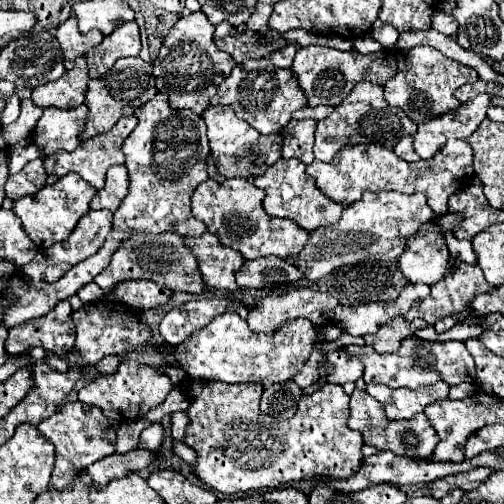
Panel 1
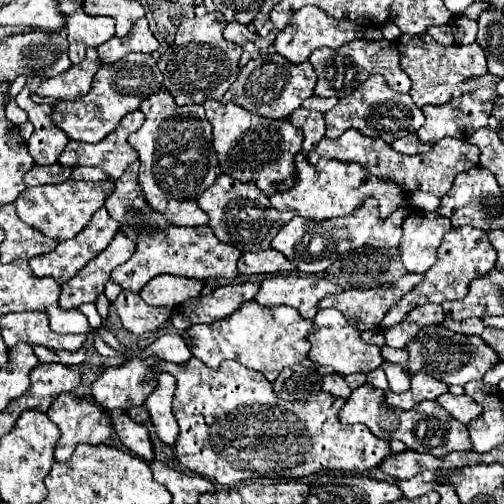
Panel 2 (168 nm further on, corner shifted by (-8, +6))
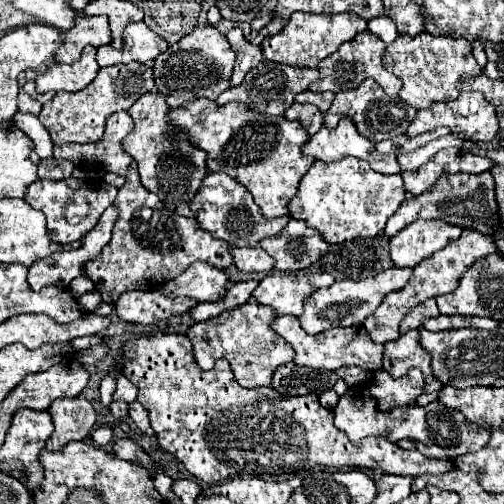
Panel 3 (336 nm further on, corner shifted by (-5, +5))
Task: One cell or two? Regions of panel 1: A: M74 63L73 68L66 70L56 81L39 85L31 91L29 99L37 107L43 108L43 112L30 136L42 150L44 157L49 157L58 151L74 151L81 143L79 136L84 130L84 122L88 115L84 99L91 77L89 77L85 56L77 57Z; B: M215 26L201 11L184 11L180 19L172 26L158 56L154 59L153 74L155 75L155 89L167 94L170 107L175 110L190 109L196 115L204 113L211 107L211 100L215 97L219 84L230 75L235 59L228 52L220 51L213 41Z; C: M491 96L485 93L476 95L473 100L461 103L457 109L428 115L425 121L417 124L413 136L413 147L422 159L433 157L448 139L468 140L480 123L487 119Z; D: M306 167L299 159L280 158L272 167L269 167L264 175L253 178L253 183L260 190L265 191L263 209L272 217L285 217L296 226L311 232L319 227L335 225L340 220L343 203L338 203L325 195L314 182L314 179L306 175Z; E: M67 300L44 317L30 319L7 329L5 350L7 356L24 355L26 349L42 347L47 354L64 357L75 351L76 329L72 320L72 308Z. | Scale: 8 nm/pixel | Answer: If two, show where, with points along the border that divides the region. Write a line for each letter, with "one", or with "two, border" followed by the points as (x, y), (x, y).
A: two, border (83, 104), (72, 108), (58, 108), (55, 106), (43, 108)
B: one
C: one
D: one
E: one

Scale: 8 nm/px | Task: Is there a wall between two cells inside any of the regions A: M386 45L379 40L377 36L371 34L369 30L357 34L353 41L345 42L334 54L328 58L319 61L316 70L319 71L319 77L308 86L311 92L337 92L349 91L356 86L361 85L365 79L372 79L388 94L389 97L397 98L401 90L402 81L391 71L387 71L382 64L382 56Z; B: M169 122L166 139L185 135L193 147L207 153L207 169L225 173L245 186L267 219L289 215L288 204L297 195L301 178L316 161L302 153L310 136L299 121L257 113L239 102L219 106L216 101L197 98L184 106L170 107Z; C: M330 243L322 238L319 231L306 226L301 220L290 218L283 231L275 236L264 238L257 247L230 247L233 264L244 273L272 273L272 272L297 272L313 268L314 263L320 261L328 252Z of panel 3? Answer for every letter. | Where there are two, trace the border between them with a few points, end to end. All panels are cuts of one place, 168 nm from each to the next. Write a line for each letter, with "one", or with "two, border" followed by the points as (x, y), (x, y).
A: one
B: one
C: two, border (260, 245), (272, 259), (274, 271)

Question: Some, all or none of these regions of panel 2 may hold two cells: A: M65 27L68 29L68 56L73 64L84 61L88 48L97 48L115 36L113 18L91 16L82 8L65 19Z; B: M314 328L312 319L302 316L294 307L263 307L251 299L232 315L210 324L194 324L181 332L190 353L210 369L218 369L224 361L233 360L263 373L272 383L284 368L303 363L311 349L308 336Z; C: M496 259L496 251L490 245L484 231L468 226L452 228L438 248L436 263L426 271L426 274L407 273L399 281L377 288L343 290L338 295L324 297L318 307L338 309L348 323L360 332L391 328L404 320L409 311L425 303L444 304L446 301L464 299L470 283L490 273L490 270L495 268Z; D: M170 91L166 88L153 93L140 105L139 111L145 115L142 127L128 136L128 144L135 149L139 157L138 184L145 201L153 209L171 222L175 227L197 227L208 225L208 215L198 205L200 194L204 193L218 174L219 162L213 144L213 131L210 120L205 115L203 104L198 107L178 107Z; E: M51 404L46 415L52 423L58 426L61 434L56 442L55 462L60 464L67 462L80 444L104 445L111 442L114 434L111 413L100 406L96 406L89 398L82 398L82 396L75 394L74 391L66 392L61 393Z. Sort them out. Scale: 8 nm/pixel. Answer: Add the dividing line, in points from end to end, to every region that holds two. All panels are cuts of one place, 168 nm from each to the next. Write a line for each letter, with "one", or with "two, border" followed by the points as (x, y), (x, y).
A: one
B: one
C: two, border (423, 274), (423, 278), (385, 313), (379, 323), (380, 328)
D: one
E: one

